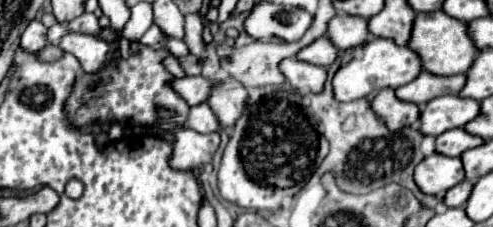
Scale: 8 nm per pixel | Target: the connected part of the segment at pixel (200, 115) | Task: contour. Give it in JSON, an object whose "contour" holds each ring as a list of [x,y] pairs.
{"contour":[[[197,104],[189,110],[189,116],[187,116],[187,122],[185,122],[189,128],[201,132],[201,134],[209,134],[209,132],[221,132],[221,124],[215,116],[215,112],[209,108],[209,104]]]}

